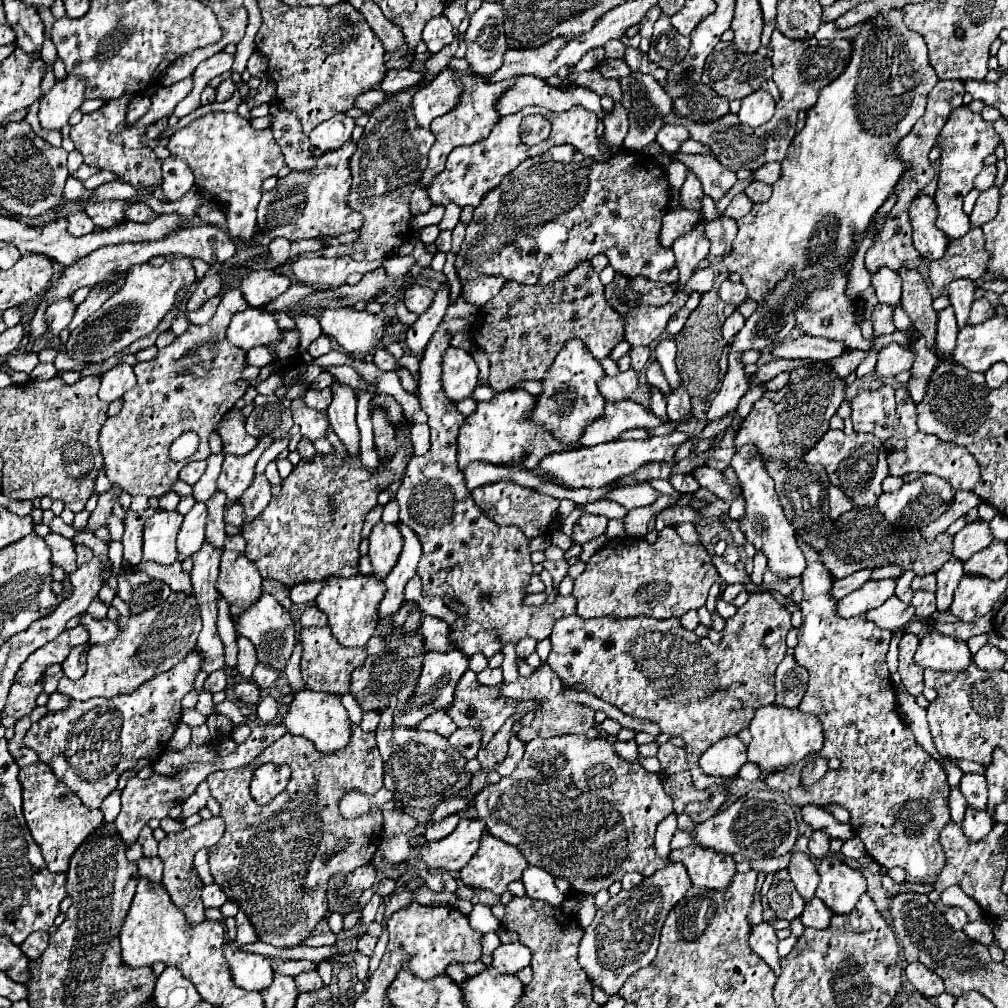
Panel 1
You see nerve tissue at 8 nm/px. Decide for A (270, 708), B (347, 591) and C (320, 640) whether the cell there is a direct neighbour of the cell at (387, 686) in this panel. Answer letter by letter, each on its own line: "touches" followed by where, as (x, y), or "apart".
A: apart
B: touches (371, 635)
C: touches (356, 668)

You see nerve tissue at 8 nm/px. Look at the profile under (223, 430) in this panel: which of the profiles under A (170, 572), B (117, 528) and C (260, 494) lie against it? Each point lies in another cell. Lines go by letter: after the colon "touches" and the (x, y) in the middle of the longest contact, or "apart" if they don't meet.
A: apart
B: apart
C: apart

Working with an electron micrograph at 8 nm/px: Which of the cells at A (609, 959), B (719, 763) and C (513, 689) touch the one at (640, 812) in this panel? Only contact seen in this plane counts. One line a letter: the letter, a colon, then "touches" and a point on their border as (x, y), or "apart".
A: touches (656, 870)
B: apart
C: touches (559, 734)

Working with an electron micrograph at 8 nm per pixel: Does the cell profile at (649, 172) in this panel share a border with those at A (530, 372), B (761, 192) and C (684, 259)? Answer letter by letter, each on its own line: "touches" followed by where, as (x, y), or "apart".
A: touches (551, 281)
B: apart
C: touches (674, 265)

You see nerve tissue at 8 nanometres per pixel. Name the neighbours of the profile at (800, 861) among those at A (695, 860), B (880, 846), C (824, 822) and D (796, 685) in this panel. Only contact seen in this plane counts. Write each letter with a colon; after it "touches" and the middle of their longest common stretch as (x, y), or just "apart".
A: apart
B: apart
C: apart
D: apart

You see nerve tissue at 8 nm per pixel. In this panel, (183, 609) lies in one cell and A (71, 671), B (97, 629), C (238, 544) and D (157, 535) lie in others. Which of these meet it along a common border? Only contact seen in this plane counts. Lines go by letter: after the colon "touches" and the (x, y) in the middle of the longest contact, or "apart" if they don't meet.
A: touches (79, 677)
B: touches (114, 638)
C: apart
D: apart

